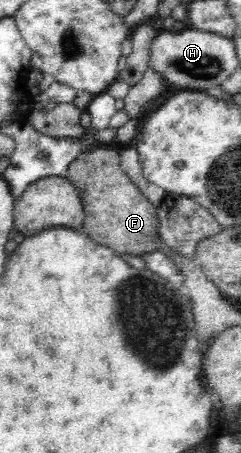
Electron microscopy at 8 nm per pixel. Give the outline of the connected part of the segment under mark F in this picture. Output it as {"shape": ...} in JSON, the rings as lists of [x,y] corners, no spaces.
{"shape":[[[108,146],[84,149],[69,164],[65,177],[79,191],[84,208],[82,229],[89,238],[119,255],[142,256],[147,252],[157,251],[160,222],[156,206],[123,172],[119,151]]]}

